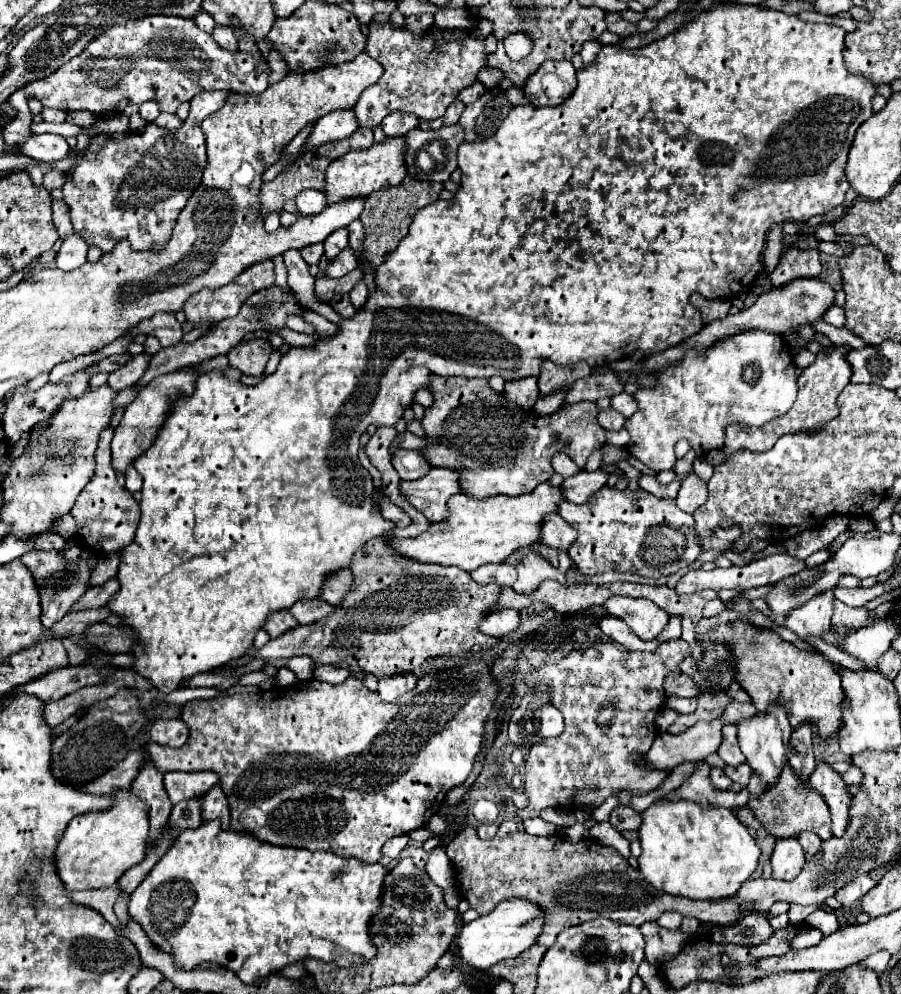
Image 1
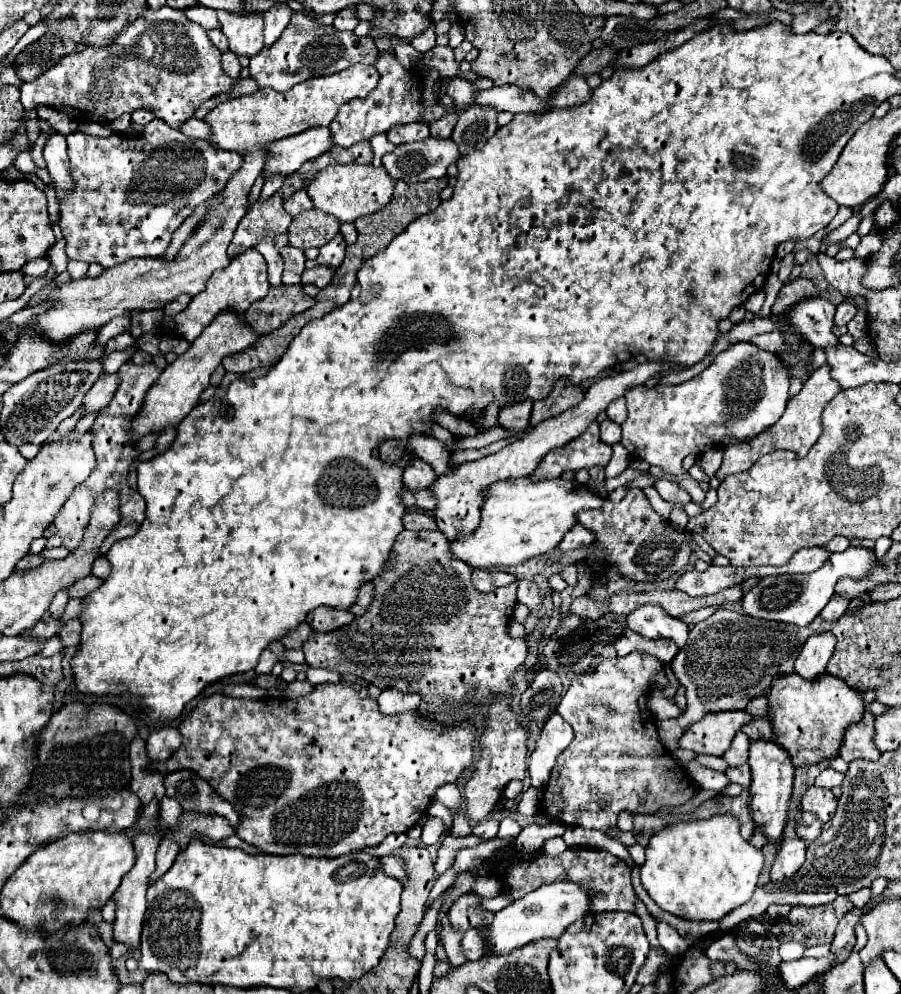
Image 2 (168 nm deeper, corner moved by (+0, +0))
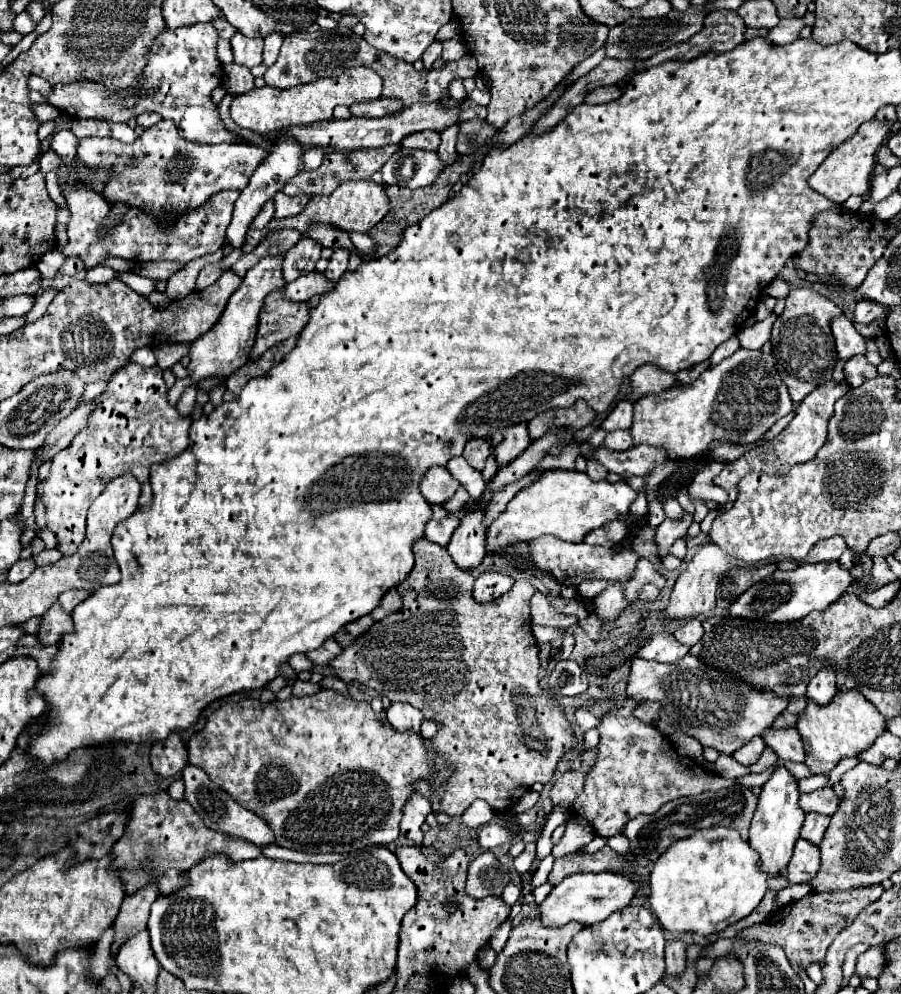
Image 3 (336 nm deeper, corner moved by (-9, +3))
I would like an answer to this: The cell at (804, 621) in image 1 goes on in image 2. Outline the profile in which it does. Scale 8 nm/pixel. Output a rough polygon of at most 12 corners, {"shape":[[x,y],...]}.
{"shape":[[814,634],[796,658],[796,672],[816,680],[826,672],[836,638]]}

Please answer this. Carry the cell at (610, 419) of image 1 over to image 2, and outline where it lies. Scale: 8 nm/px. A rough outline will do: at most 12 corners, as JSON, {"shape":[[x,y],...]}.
{"shape":[[604,420],[600,424],[602,442],[612,446],[620,442],[618,424]]}

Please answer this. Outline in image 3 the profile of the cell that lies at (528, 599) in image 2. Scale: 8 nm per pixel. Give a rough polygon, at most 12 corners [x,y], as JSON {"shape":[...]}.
{"shape":[[543,593],[531,597],[533,623],[569,627],[571,615],[559,615]]}

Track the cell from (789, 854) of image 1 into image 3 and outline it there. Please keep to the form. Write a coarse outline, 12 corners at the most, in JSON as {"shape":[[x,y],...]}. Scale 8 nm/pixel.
{"shape":[[799,839],[787,865],[789,883],[819,871],[819,847]]}

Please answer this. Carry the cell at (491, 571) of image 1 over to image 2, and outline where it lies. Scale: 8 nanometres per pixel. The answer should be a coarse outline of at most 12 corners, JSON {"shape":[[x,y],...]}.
{"shape":[[474,570],[472,584],[478,592],[508,586],[516,578],[500,570]]}

